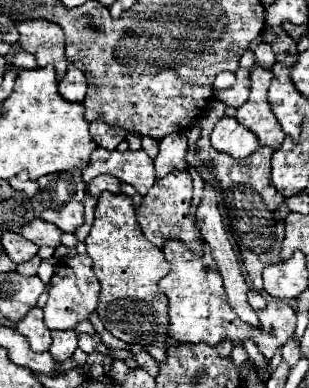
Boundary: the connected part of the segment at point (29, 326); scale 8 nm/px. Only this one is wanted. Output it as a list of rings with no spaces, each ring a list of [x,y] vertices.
[[[33,307],[19,323],[17,323],[19,333],[23,333],[23,337],[27,337],[31,349],[35,349],[37,353],[41,351],[49,351],[51,347],[51,331],[45,327],[43,323],[43,311],[39,307]]]

